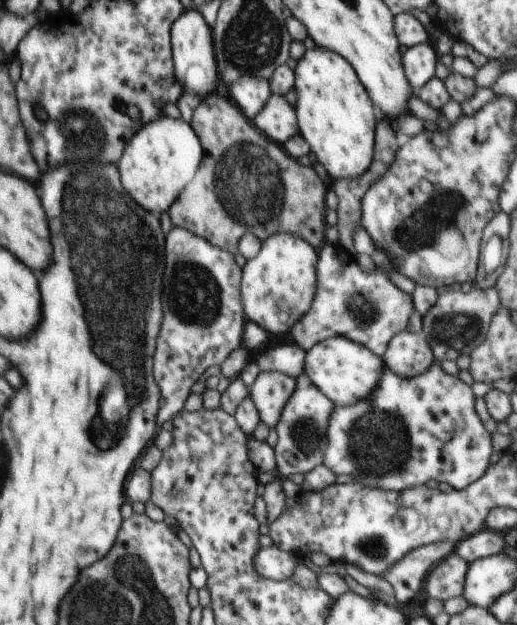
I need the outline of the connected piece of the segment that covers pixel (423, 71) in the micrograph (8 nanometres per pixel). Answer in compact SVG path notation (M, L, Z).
M432 42L409 47L407 52L402 54L405 75L414 90L421 89L436 76L436 64L439 58L440 55Z

